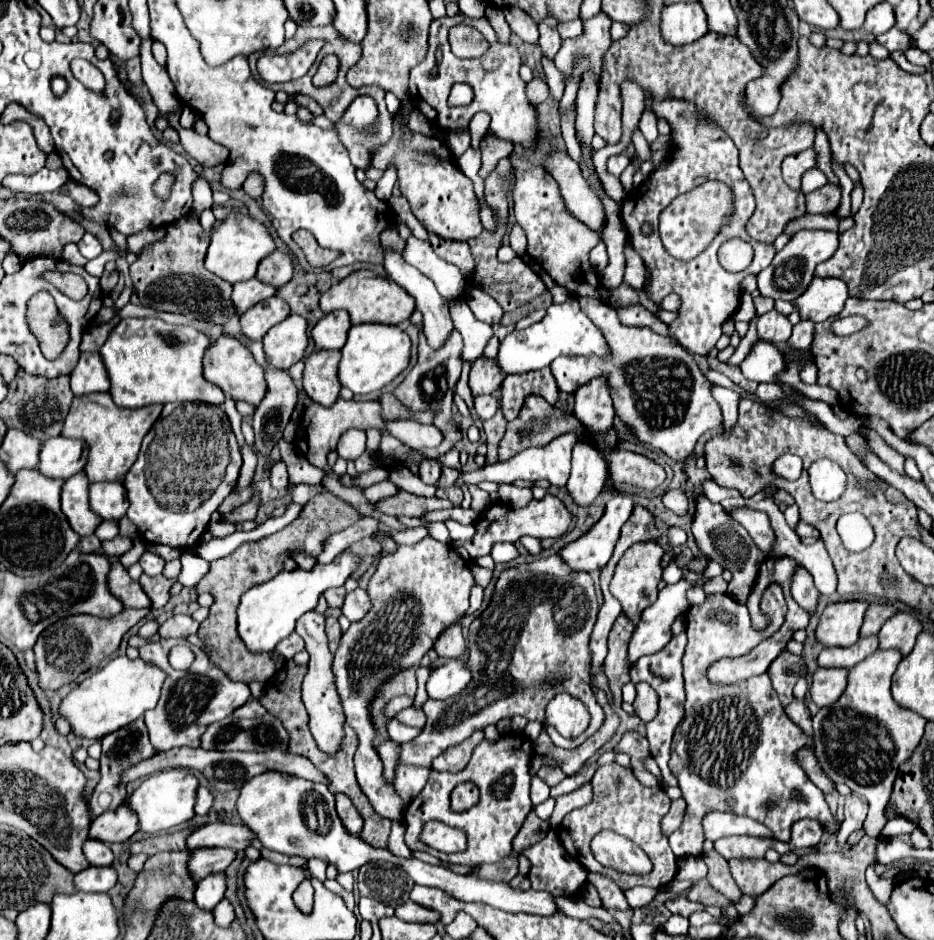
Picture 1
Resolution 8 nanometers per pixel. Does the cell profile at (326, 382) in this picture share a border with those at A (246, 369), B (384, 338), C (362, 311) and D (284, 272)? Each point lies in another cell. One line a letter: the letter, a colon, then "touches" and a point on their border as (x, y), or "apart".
A: apart
B: touches (337, 369)
C: apart
D: apart

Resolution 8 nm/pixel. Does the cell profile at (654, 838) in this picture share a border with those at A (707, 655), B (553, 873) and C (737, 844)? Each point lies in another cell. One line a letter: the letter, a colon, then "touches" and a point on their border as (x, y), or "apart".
A: touches (671, 848)
B: touches (569, 856)
C: apart

